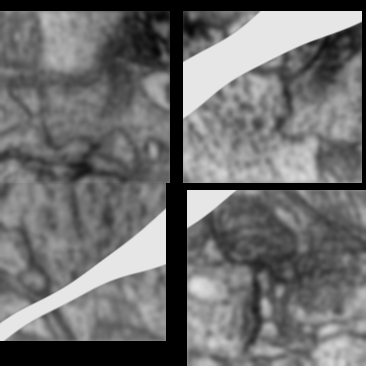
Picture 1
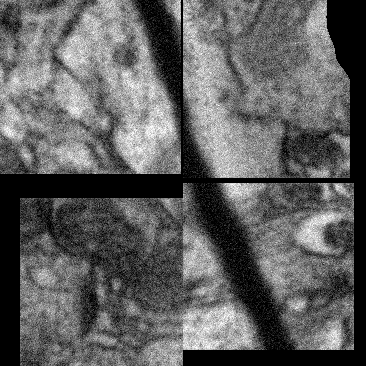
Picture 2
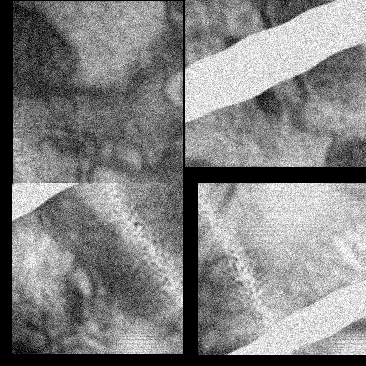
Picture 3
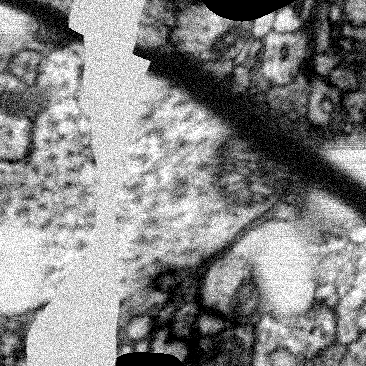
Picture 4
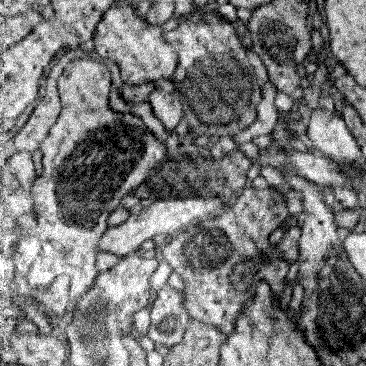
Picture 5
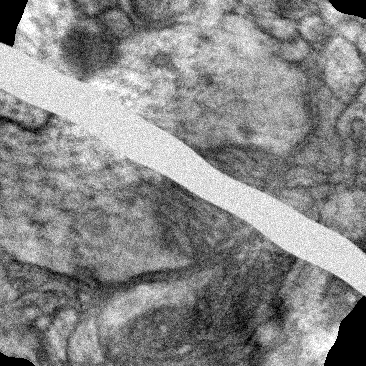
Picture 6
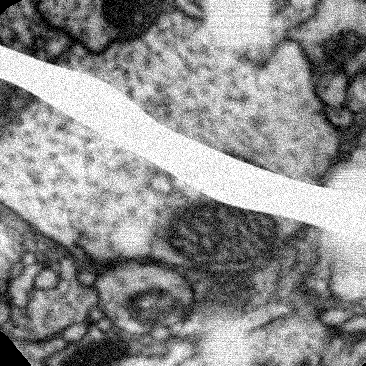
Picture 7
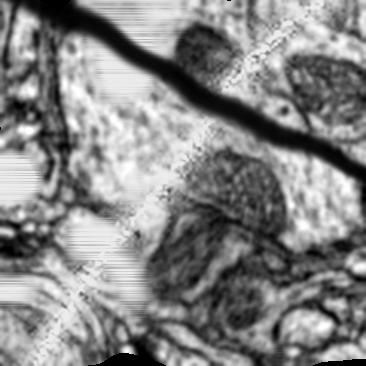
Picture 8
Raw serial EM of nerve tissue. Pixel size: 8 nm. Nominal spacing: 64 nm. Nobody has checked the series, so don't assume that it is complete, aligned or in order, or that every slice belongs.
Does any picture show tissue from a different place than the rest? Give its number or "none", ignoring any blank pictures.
5

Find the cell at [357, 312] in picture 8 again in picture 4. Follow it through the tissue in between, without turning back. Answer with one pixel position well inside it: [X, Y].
[343, 79]

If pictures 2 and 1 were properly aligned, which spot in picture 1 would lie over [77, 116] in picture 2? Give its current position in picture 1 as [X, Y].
[16, 276]

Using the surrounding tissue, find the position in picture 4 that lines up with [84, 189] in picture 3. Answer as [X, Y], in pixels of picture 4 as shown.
[224, 277]

